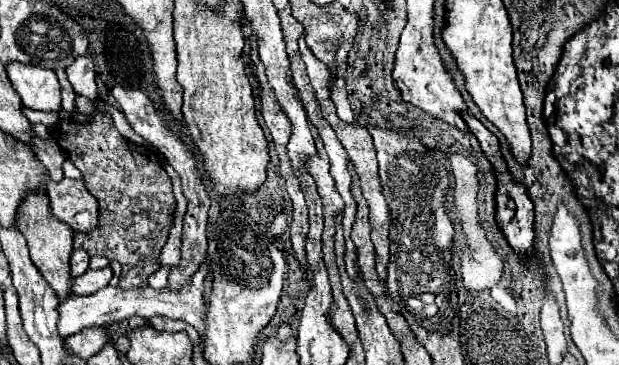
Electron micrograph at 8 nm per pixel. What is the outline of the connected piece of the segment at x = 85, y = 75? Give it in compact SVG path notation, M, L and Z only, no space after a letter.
M80 56L76 58L68 68L66 68L68 80L74 88L76 94L84 96L84 98L98 98L96 94L96 80L94 80L94 62L88 56Z

